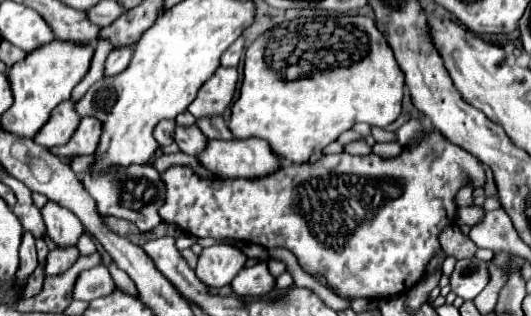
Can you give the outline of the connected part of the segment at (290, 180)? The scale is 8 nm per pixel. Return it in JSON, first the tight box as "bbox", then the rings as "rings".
{"bbox":[160,129,486,299],"rings":[[[428,129],[424,135],[420,135],[418,139],[412,139],[408,145],[402,147],[402,153],[396,157],[380,157],[376,153],[370,155],[350,155],[350,153],[338,153],[338,155],[326,155],[320,157],[316,163],[306,163],[306,165],[286,165],[280,171],[276,171],[274,175],[266,175],[260,179],[200,179],[198,175],[192,173],[190,167],[170,167],[166,173],[162,173],[162,179],[168,187],[166,193],[166,203],[160,207],[160,217],[166,223],[174,223],[180,229],[198,235],[198,237],[214,237],[214,239],[222,239],[222,237],[234,237],[234,239],[244,239],[244,241],[252,241],[264,247],[286,247],[290,249],[296,257],[298,263],[308,271],[308,273],[320,273],[328,279],[328,285],[334,287],[334,291],[344,297],[344,299],[354,299],[354,297],[368,297],[368,299],[382,299],[382,297],[390,297],[390,295],[398,295],[404,291],[410,291],[426,263],[432,259],[432,255],[440,249],[440,241],[438,235],[444,231],[444,227],[452,225],[452,217],[456,217],[456,195],[464,185],[470,185],[472,189],[476,187],[484,187],[486,183],[486,173],[484,167],[478,159],[474,159],[474,155],[470,155],[468,151],[464,151],[458,145],[452,145],[440,131],[436,129]]]}

